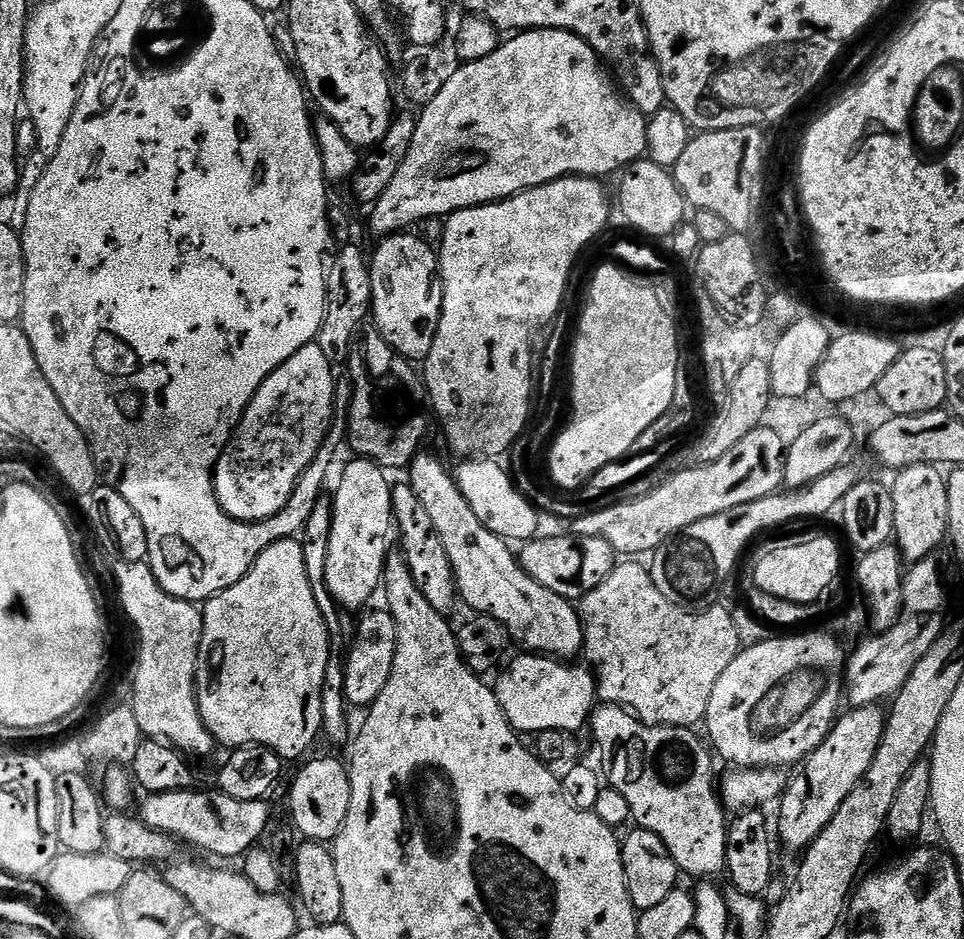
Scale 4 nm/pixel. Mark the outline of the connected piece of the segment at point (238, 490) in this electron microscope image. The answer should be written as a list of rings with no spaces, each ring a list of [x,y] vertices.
[[[313,342],[267,376],[213,469],[215,494],[228,516],[244,523],[260,523],[285,508],[298,478],[316,460],[335,419],[334,372],[320,344]]]

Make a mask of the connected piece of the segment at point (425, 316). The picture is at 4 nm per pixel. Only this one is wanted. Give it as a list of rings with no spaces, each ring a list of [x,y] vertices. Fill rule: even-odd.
[[[412,234],[386,236],[370,252],[370,282],[372,283],[371,323],[384,341],[399,356],[413,362],[423,362],[434,346],[442,310],[444,288],[440,285],[438,252],[427,239]]]

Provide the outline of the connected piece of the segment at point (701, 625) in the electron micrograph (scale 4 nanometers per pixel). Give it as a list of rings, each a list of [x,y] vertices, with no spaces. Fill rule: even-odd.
[[[617,563],[606,582],[578,604],[584,624],[583,655],[593,664],[599,699],[627,706],[644,724],[690,729],[703,725],[714,685],[742,650],[731,614],[720,607],[689,612],[674,606],[654,586],[645,565]]]

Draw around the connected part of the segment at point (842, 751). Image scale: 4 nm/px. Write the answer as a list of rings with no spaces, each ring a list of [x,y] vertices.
[[[880,704],[845,711],[828,731],[828,737],[803,761],[804,784],[800,780],[793,784],[791,781],[778,801],[780,840],[786,847],[807,850],[814,838],[826,830],[830,818],[838,814],[838,806],[846,802],[850,790],[854,790],[866,770],[870,770],[882,742],[885,721],[886,712]]]

